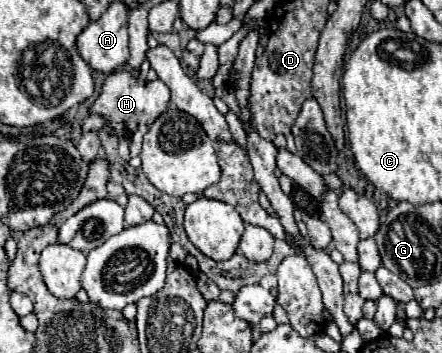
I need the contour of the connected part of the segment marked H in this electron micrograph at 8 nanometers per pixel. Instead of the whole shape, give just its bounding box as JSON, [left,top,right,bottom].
[92,70,170,136]

